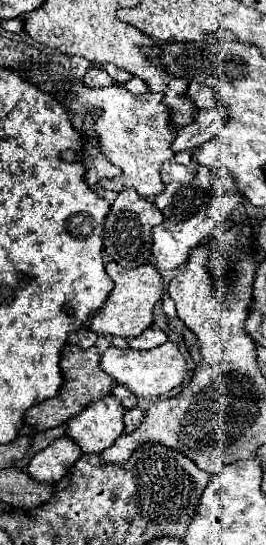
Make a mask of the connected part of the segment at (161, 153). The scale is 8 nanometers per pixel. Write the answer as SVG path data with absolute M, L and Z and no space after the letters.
M32 62L28 64L24 76L28 76L28 80L42 92L52 94L52 98L58 100L68 112L92 112L100 108L102 114L94 118L94 130L100 138L100 150L114 166L122 170L122 178L120 175L100 180L98 184L102 188L119 193L130 186L142 198L154 198L164 190L164 182L160 178L160 166L174 156L170 144L174 142L176 134L172 132L170 112L168 106L162 102L162 94L146 92L136 96L118 84L106 88L88 88L60 64Z

